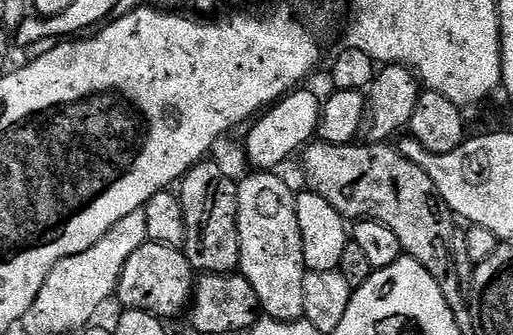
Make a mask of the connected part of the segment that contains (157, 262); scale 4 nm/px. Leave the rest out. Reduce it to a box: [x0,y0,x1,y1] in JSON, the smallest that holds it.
[116,242,195,318]

